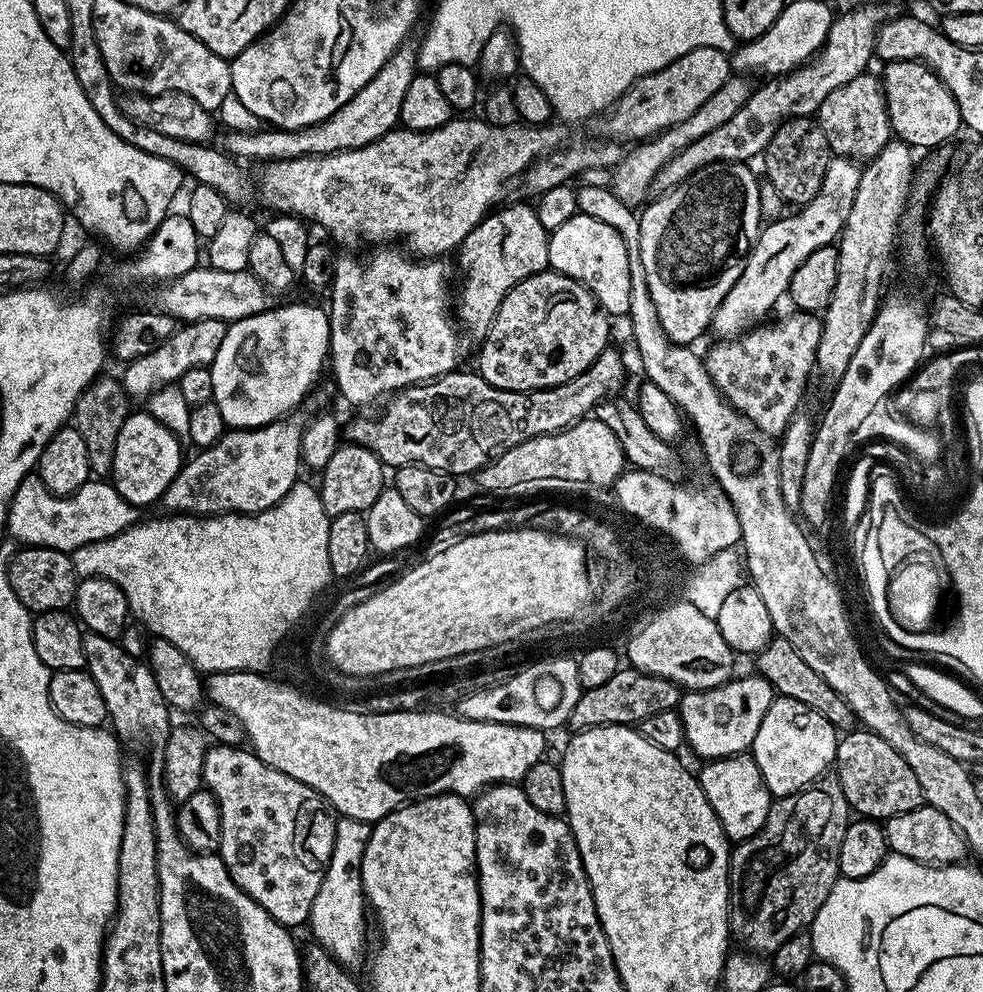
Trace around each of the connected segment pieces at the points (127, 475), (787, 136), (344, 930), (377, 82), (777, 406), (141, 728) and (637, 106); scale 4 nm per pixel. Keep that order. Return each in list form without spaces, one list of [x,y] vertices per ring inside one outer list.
[[[133,411],[118,434],[114,450],[110,480],[116,485],[118,494],[137,506],[152,504],[155,500],[157,503],[180,472],[182,457],[176,440],[179,440],[177,433],[162,426],[162,422],[158,422],[148,411]]]
[[[813,117],[786,120],[780,124],[762,153],[765,179],[774,186],[785,203],[803,206],[816,196],[831,157],[826,137]]]
[[[349,816],[337,819],[334,850],[312,907],[310,925],[312,924],[312,932],[316,935],[313,936],[315,943],[324,947],[333,959],[344,966],[359,962],[360,955],[364,952],[364,935],[368,932],[368,924],[370,928],[360,871],[362,854],[366,850],[366,842],[371,833],[371,827],[365,821]]]
[[[401,46],[385,62],[382,70],[378,70],[378,74],[374,74],[374,78],[370,78],[370,82],[366,82],[366,86],[362,86],[362,90],[358,90],[354,98],[350,98],[350,102],[338,106],[334,114],[319,120],[317,124],[293,129],[268,126],[256,132],[229,131],[228,145],[226,145],[228,155],[240,162],[245,162],[244,160],[267,162],[303,156],[329,156],[335,152],[354,150],[374,143],[400,124],[400,111],[402,102],[406,99],[406,89],[418,74],[417,49],[408,47]]]
[[[792,310],[789,316],[776,320],[773,324],[761,323],[735,338],[720,338],[703,357],[706,370],[711,374],[716,389],[725,400],[731,402],[739,412],[750,417],[769,436],[779,437],[792,421],[792,417],[801,411],[800,399],[808,388],[808,379],[816,368],[816,351],[822,334],[822,320],[815,312]]]
[[[88,632],[84,638],[84,662],[94,682],[98,682],[98,690],[102,690],[102,698],[106,698],[110,724],[116,727],[115,735],[124,742],[149,740],[156,750],[163,749],[170,729],[170,709],[147,663],[141,657],[126,654],[119,642],[93,632]]]
[[[717,48],[694,50],[630,85],[607,113],[607,135],[612,138],[634,136],[640,140],[651,138],[678,122],[686,122],[686,118],[690,118],[706,98],[711,98],[733,72],[729,53]]]

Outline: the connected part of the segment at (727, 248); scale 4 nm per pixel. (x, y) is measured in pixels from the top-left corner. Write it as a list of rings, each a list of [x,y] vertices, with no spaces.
[[[723,160],[722,162],[714,162],[710,166],[702,166],[702,170],[690,174],[677,188],[671,188],[669,192],[657,195],[655,197],[657,200],[653,204],[651,202],[645,203],[642,211],[639,213],[641,224],[641,260],[643,269],[646,272],[646,286],[649,287],[650,296],[654,298],[655,309],[658,310],[658,320],[662,322],[662,328],[666,330],[668,337],[676,344],[695,345],[695,340],[704,331],[707,333],[711,329],[712,319],[722,302],[722,298],[726,298],[730,288],[734,286],[739,276],[742,275],[748,253],[751,251],[756,239],[759,238],[762,229],[762,213],[760,210],[761,181],[759,179],[756,180],[755,174],[748,168],[751,167],[739,160]]]

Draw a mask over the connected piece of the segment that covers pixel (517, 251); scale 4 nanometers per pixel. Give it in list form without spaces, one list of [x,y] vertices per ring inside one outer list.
[[[512,204],[509,208],[497,207],[484,217],[482,223],[460,243],[460,264],[468,271],[464,296],[480,300],[481,325],[487,326],[498,314],[502,298],[518,282],[548,268],[548,238],[550,233],[542,226],[539,211],[528,204]]]

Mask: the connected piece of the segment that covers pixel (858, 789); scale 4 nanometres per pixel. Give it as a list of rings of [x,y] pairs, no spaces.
[[[867,730],[848,732],[839,737],[836,745],[834,774],[840,780],[842,790],[853,813],[877,822],[889,820],[891,816],[906,814],[924,804],[922,786],[914,778],[914,770],[906,766],[906,758],[890,746],[878,734]]]

